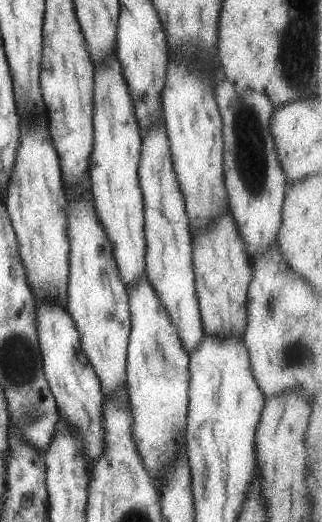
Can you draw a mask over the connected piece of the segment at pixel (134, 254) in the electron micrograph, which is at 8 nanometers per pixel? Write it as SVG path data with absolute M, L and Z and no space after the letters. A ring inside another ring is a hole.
M108 57L102 63L102 69L96 67L92 79L92 129L94 143L88 157L88 175L90 175L90 193L94 201L94 213L110 241L110 253L114 265L118 267L118 277L126 291L138 283L138 277L146 275L144 269L144 211L142 193L138 185L139 149L141 144L134 107L126 81L122 77L122 67L116 57Z

